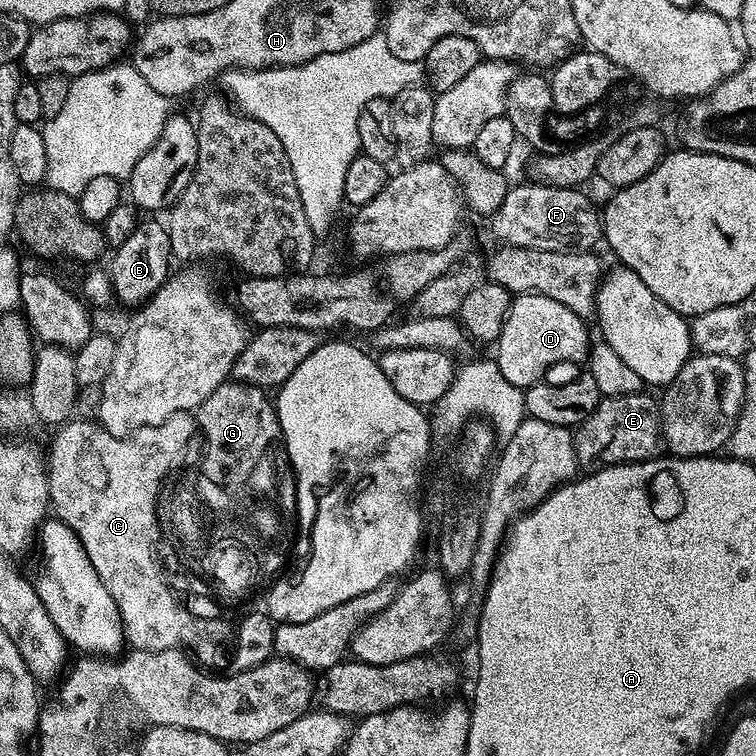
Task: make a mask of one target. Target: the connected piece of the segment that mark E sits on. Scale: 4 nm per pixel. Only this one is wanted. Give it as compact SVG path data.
M643 391L625 396L605 396L594 414L576 425L572 437L576 463L585 473L615 464L639 464L641 460L653 459L662 448L660 404L657 397L655 400Z

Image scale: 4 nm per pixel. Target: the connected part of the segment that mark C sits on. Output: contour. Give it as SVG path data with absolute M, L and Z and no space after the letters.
M179 412L158 426L139 428L126 437L112 436L95 423L79 424L78 420L73 418L67 424L59 425L55 429L52 449L46 452L51 511L55 519L74 530L86 550L86 558L90 558L90 566L98 570L102 586L110 590L110 598L114 598L114 606L118 606L122 618L127 643L133 649L151 652L177 647L181 643L180 612L176 612L176 604L168 600L168 592L164 592L164 584L160 584L152 560L152 536L156 536L156 526L152 524L152 500L156 494L156 480L164 476L164 468L175 469L189 451L196 435L196 417L192 412Z

